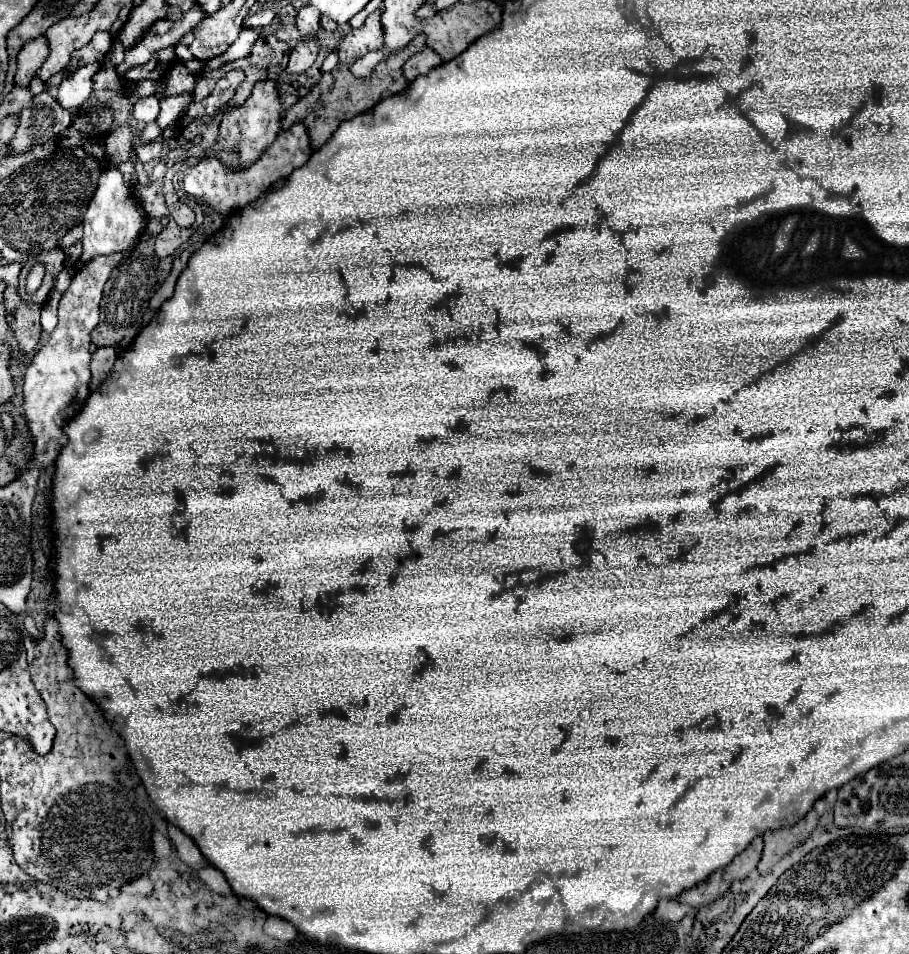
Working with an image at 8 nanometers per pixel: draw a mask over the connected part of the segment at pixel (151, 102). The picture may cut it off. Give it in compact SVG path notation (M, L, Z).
M154 95L138 99L138 103L136 103L134 109L132 109L132 117L134 117L136 121L140 121L140 123L150 123L150 121L154 121L154 119L158 117L158 113L160 113L160 101L158 101L158 97L154 97Z

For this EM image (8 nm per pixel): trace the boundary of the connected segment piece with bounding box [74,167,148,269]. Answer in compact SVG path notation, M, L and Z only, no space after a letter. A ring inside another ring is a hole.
M116 167L104 169L104 173L100 175L96 193L84 215L84 237L82 237L84 251L82 251L80 261L74 267L80 269L86 261L90 261L98 255L112 255L116 251L132 249L138 243L140 235L144 233L146 223L148 223L146 213L144 213L142 205L132 197L132 191L126 187L126 183L122 179L122 173Z

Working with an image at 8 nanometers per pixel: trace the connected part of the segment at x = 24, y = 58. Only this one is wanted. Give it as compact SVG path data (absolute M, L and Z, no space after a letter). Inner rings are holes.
M38 37L28 41L18 53L18 71L14 83L18 87L28 87L34 73L40 69L42 61L48 57L48 41L46 37Z

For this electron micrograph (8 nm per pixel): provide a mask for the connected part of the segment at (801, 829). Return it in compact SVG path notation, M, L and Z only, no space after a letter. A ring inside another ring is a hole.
M812 809L806 817L802 817L792 827L782 827L782 829L764 833L764 853L758 863L758 871L766 873L772 865L776 865L784 853L792 851L796 845L800 845L814 831L816 823L818 823L818 815Z

